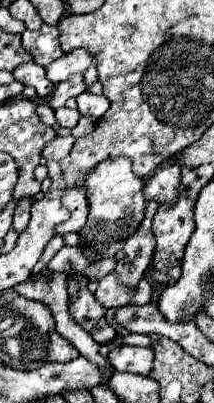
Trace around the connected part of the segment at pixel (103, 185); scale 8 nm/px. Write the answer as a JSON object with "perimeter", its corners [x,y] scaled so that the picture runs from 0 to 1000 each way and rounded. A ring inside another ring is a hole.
{"perimeter":[[[519,390],[463,404],[463,414],[444,414],[416,444],[397,444],[397,464],[416,484],[416,543],[407,558],[369,573],[369,583],[397,613],[397,638],[416,648],[444,648],[537,633],[575,613],[575,598],[631,578],[668,543],[687,494],[668,484],[668,444],[621,429],[603,390]],[[584,514],[621,514],[621,538],[584,533]]]}

